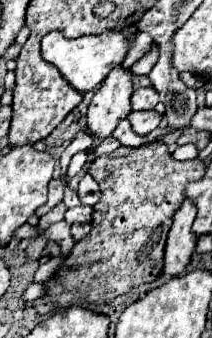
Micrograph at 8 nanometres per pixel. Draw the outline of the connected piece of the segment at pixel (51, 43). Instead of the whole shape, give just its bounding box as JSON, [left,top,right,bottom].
[42,25,138,93]

